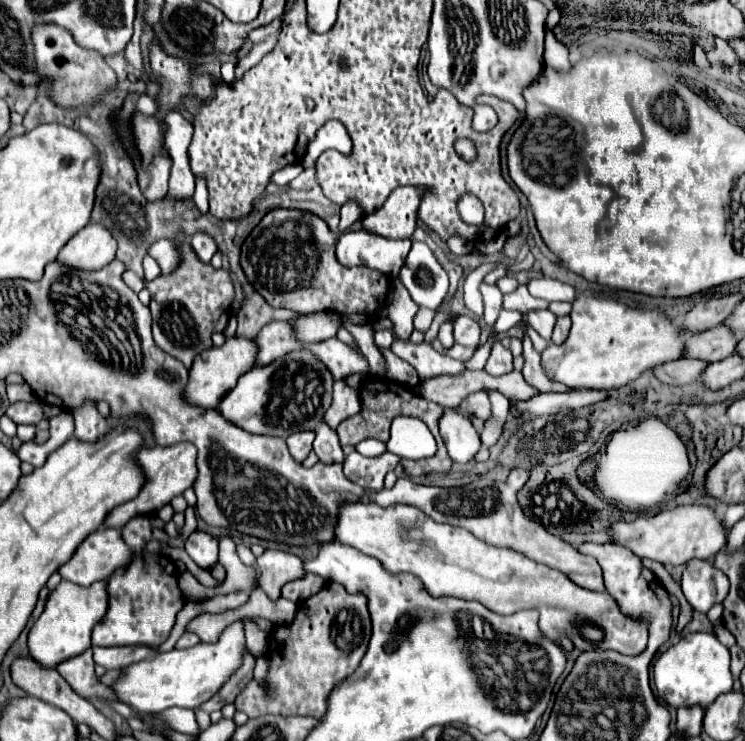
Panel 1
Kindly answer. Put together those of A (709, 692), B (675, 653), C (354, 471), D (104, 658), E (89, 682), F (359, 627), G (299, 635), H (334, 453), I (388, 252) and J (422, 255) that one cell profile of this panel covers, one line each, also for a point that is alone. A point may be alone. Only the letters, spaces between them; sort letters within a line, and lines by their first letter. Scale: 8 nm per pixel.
A B
C
D
E
F G
H
I
J

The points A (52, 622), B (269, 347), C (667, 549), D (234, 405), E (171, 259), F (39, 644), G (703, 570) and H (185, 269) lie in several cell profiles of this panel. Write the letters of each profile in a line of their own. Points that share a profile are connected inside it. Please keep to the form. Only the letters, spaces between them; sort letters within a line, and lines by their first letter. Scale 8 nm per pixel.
A F
B
C
D
E
G
H

